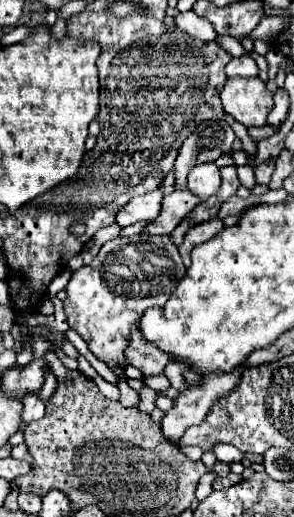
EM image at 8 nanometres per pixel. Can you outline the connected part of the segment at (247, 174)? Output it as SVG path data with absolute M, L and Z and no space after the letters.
M243 165L243 167L237 167L237 171L239 171L239 181L241 181L241 185L247 187L247 189L253 189L253 187L255 187L253 169L247 167L247 165Z

